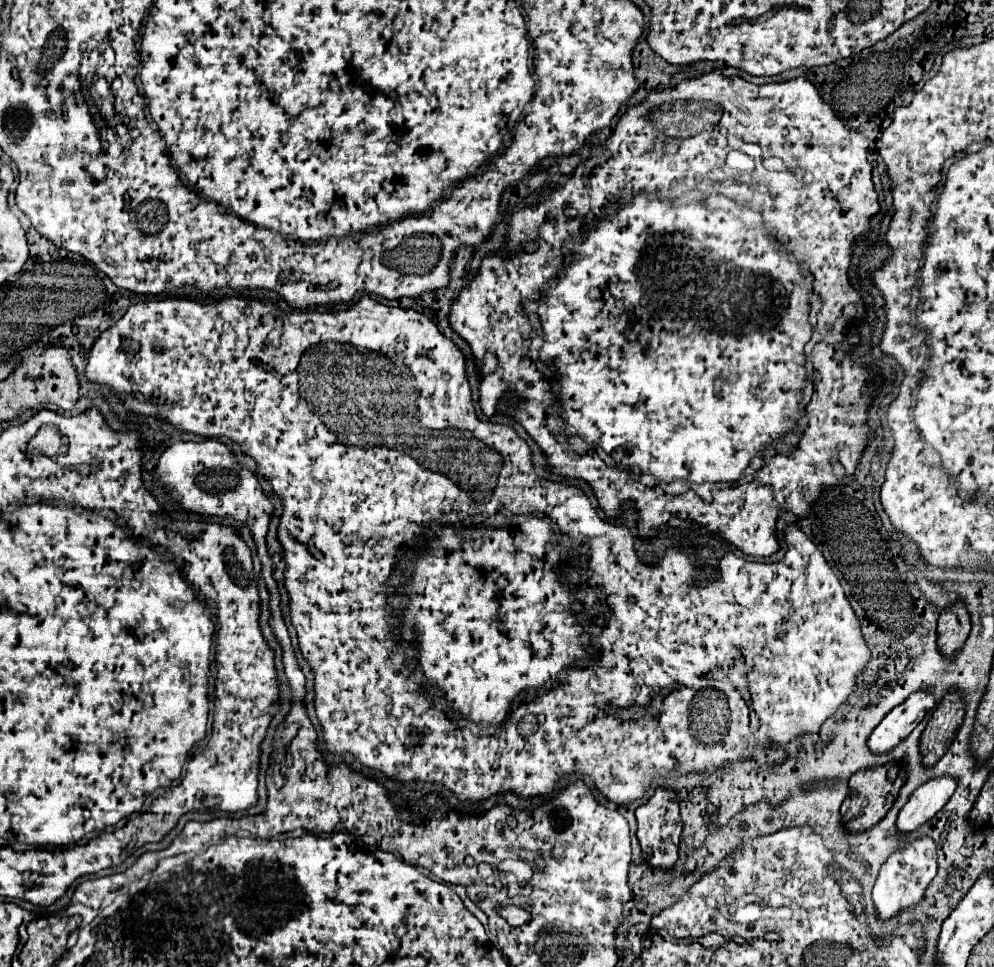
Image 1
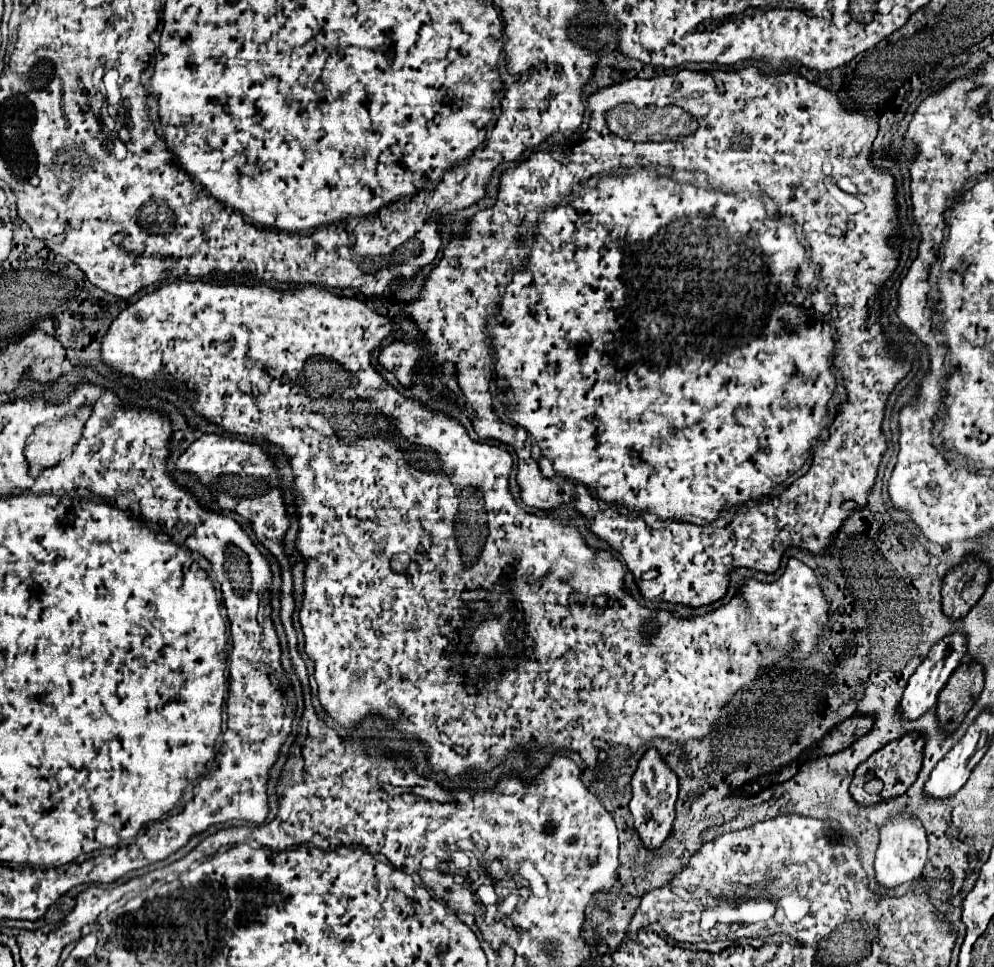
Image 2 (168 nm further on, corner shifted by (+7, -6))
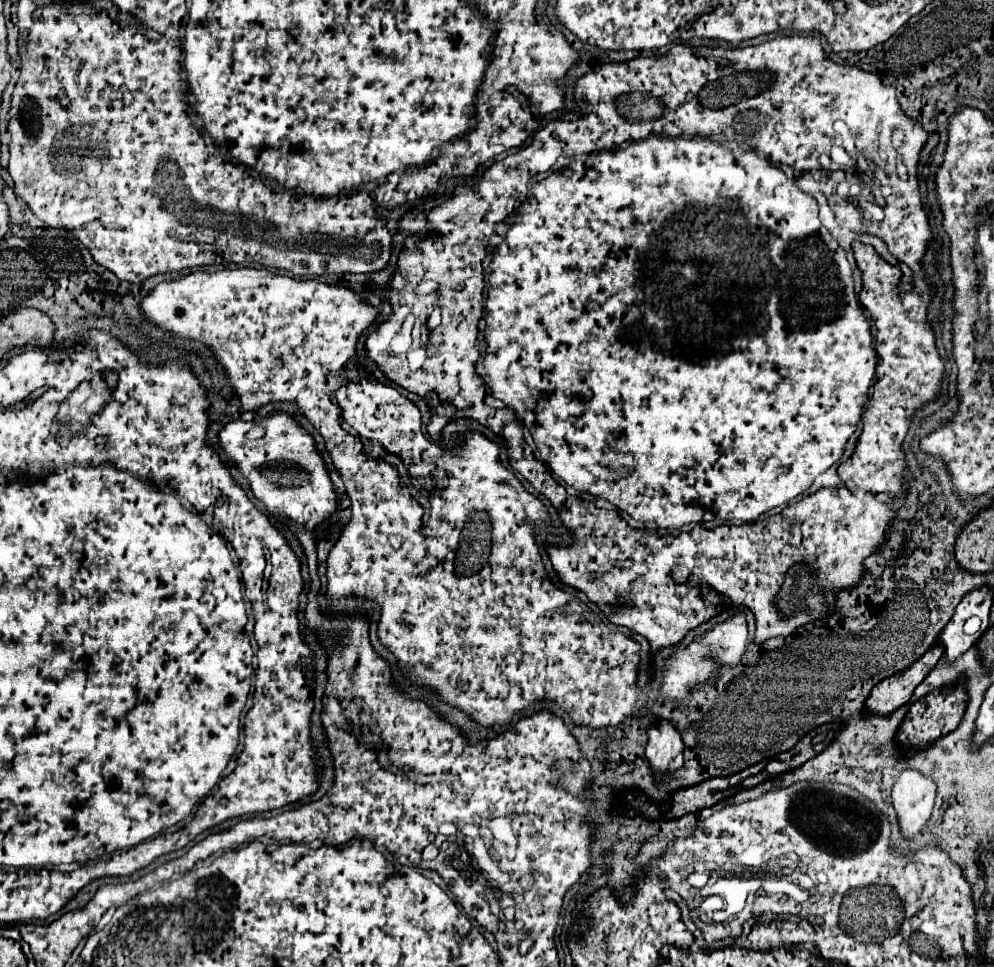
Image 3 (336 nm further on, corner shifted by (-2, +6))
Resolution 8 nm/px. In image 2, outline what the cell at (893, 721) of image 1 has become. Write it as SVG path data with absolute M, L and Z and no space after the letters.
M962 632L948 634L938 644L932 646L932 650L924 658L924 662L916 668L916 672L912 674L912 678L910 678L908 686L906 686L904 698L900 702L900 714L902 714L904 720L906 718L920 718L924 712L928 712L936 704L938 692L946 686L950 674L956 670L956 666L960 664L960 660L962 660L964 654L966 654L966 638L964 638Z

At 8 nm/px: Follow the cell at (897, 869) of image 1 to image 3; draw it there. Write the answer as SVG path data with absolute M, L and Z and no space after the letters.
M905 770L893 786L893 808L899 818L901 836L915 838L929 822L935 804L935 784L931 778Z

